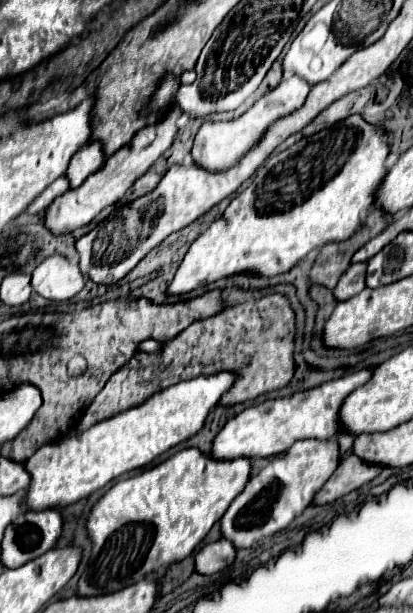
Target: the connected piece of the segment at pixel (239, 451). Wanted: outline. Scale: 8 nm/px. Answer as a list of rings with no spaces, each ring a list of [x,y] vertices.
[[[360,369],[352,375],[344,375],[334,381],[326,381],[320,387],[314,387],[310,391],[296,393],[292,397],[264,401],[260,405],[254,405],[240,415],[232,417],[214,437],[212,441],[212,459],[216,461],[230,461],[236,457],[270,457],[286,453],[294,445],[294,441],[300,439],[336,439],[340,443],[340,455],[350,455],[352,451],[352,437],[342,433],[338,427],[338,409],[342,401],[360,385],[364,385],[370,379],[372,369]]]

